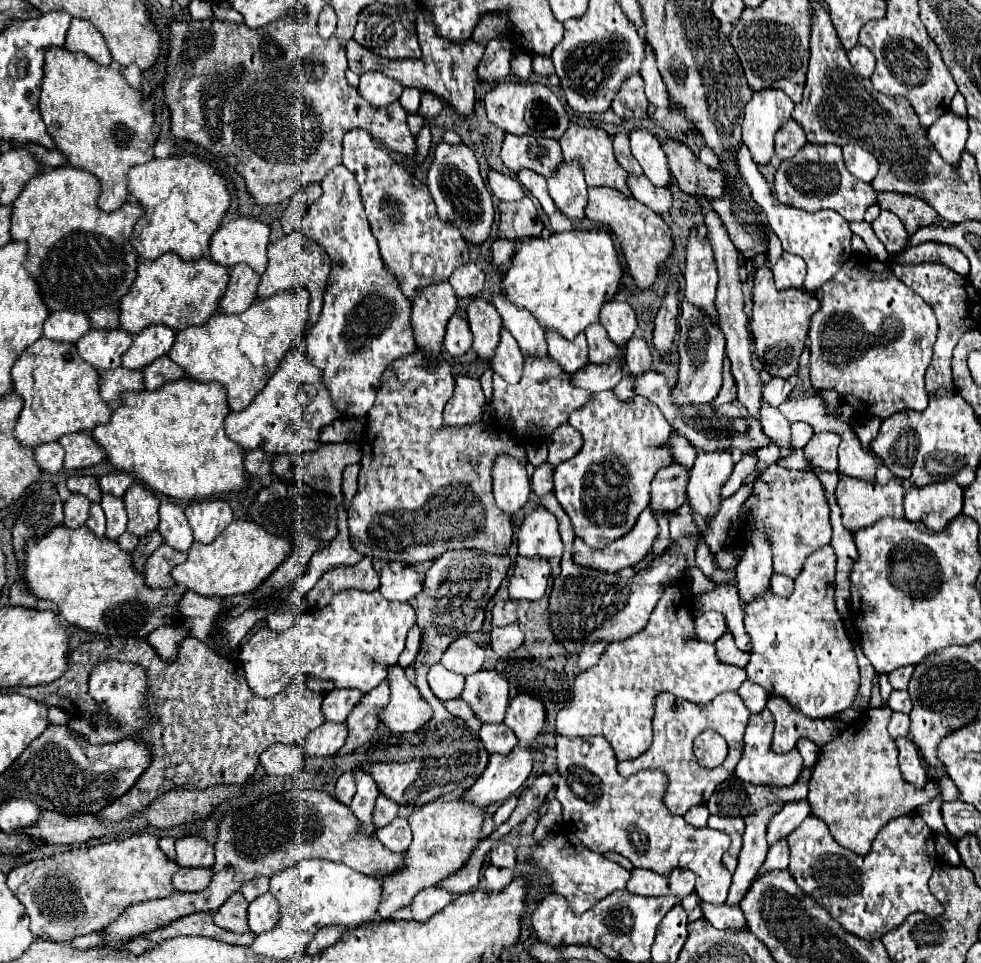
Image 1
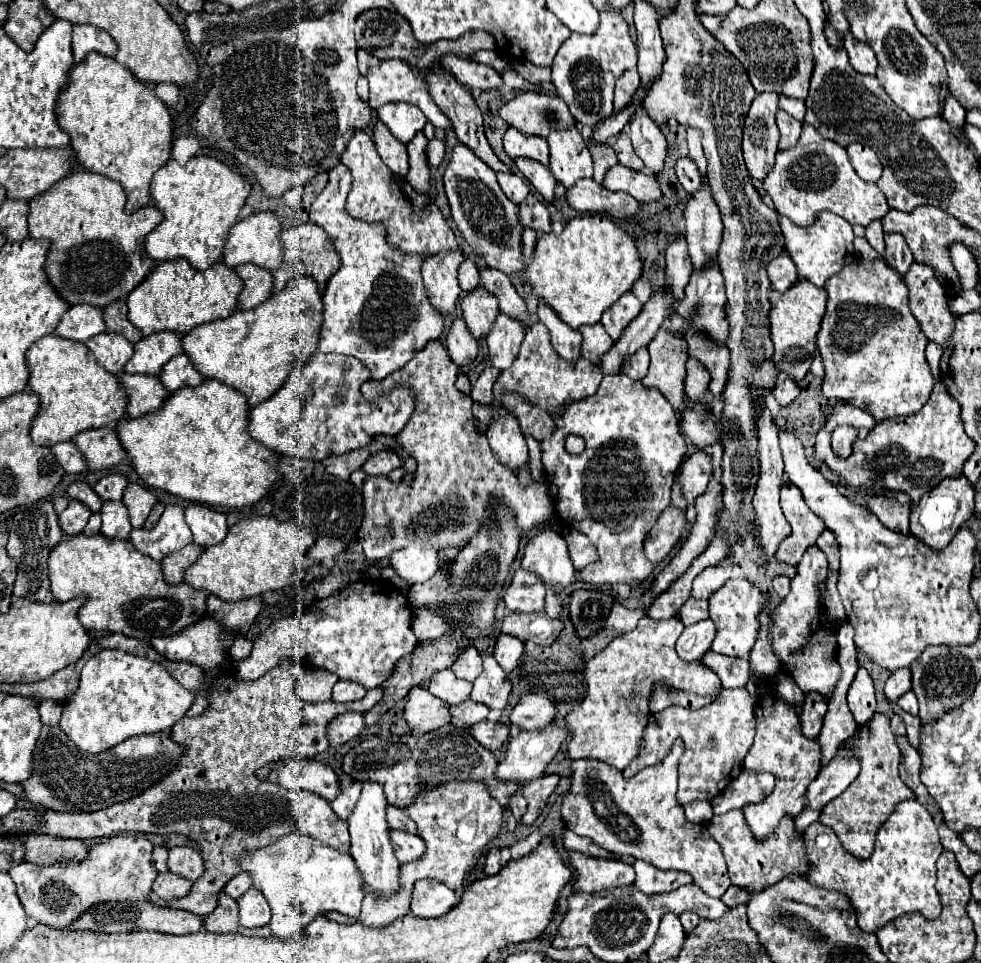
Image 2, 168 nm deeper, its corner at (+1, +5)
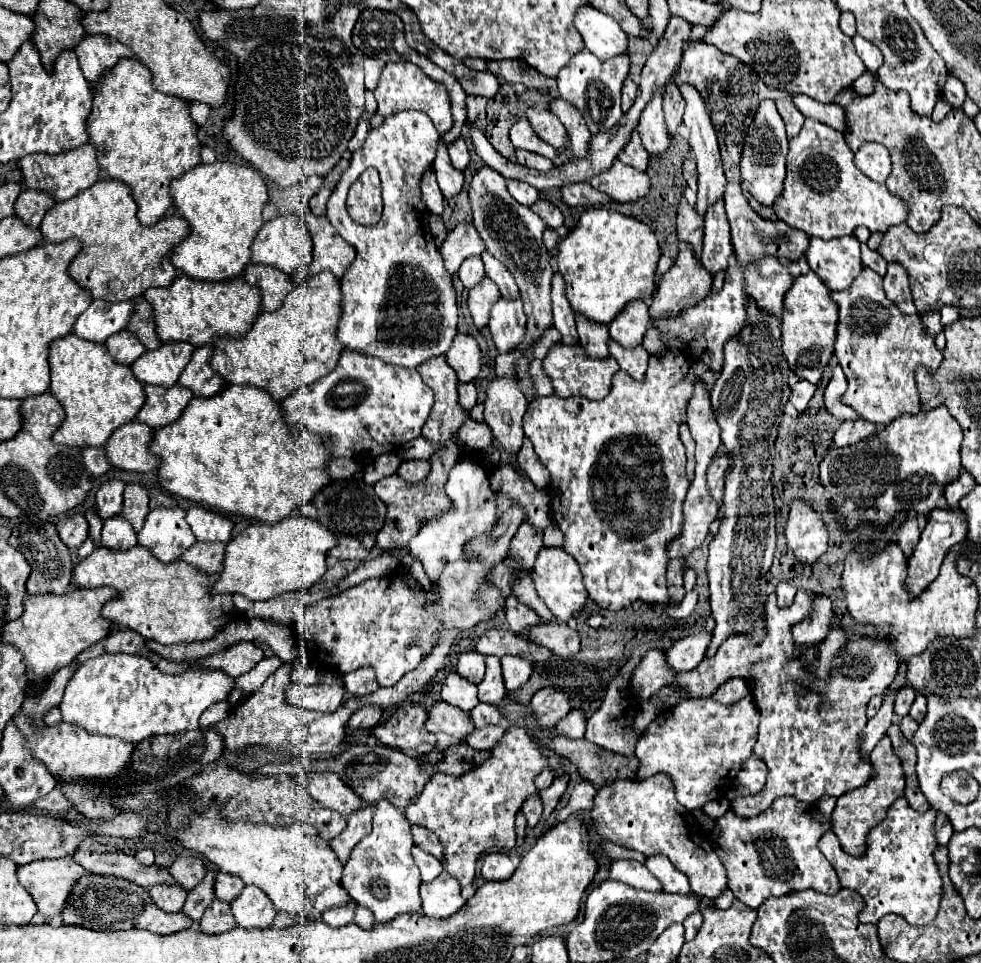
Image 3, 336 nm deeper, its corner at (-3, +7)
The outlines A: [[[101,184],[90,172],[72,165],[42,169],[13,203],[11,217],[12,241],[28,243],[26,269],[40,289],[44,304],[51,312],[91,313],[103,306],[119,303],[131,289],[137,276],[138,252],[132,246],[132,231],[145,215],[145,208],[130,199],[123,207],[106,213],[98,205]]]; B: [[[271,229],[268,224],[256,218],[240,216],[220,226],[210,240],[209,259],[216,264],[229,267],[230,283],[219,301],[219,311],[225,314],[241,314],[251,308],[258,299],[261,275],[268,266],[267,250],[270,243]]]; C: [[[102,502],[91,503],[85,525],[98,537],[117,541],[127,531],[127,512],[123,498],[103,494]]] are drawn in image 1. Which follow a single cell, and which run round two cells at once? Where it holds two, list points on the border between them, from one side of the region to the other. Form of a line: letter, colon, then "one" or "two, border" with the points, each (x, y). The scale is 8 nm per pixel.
A: one
B: two, border (229, 269), (236, 263), (241, 262), (249, 265), (260, 275)
C: two, border (98, 505), (105, 516), (105, 536)

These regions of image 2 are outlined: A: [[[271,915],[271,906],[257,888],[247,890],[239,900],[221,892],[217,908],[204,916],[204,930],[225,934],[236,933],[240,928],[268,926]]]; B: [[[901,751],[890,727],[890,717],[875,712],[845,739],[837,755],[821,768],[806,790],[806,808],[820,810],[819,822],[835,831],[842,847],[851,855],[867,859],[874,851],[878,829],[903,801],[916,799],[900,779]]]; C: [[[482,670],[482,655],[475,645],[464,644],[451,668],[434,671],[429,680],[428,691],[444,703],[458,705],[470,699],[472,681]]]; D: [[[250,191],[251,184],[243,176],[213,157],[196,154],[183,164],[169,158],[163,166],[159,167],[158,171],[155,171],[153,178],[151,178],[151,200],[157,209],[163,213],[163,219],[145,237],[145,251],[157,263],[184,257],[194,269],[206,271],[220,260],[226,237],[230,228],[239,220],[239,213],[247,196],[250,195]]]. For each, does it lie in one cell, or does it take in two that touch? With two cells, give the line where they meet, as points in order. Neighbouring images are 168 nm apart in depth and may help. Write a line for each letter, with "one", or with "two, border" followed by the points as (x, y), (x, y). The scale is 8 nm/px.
A: two, border (237, 900), (238, 914), (240, 927)
B: two, border (842, 747), (856, 760), (859, 772), (821, 810)
C: two, border (449, 668), (457, 676), (471, 682)
D: one

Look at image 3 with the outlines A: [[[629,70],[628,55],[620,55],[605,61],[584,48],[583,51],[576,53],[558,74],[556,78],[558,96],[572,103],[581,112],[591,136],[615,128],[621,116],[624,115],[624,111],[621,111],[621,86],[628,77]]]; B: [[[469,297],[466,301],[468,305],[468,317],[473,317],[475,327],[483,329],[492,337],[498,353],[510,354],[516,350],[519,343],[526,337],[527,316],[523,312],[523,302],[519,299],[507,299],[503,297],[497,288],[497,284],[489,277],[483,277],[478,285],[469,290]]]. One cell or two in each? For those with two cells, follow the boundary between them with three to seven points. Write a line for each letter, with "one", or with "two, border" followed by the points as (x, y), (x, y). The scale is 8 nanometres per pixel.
A: one
B: two, border (501, 295), (490, 309), (487, 330)

